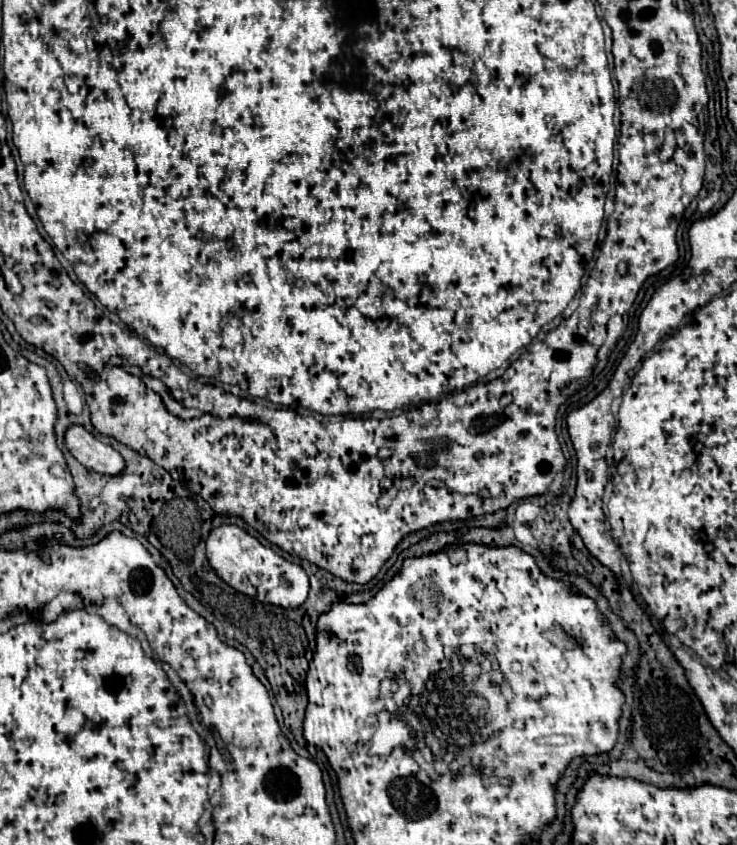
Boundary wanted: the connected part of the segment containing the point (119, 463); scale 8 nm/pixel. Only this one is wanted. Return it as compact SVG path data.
M81 425L67 429L65 447L89 471L103 475L121 475L125 471L125 459L113 447L97 441Z

